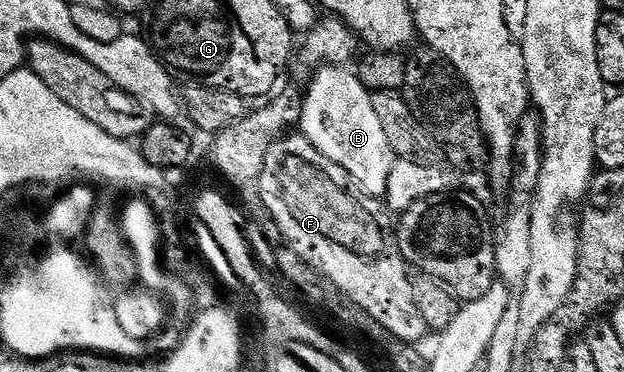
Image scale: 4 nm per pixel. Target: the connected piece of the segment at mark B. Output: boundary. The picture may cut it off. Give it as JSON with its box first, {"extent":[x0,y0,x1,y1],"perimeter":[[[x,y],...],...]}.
{"extent":[298,67,397,198],"perimeter":[[[323,67],[316,73],[319,74],[307,85],[307,94],[301,97],[298,128],[302,136],[307,137],[325,159],[346,171],[350,184],[364,198],[382,198],[387,175],[397,158],[389,139],[385,139],[377,111],[373,111],[371,93],[350,68]]]}

